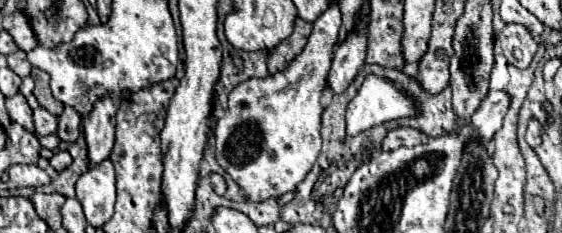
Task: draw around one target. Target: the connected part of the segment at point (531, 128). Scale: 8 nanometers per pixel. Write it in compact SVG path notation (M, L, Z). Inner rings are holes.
M531 118L529 126L527 126L527 136L525 136L525 140L527 140L527 144L529 144L531 148L535 148L535 146L541 144L541 130L543 130L541 122L535 120L535 118Z

